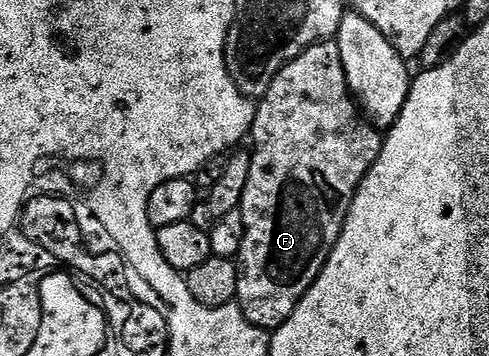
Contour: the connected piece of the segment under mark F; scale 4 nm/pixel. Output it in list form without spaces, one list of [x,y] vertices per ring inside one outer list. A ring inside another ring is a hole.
[[[335,40],[306,47],[298,59],[286,63],[270,83],[270,91],[259,98],[250,130],[250,179],[240,200],[240,214],[246,223],[246,239],[238,258],[238,291],[235,304],[250,323],[265,331],[279,329],[306,291],[318,279],[330,251],[340,238],[344,220],[365,175],[374,167],[382,144],[381,130],[375,129],[360,112],[348,89],[342,67],[342,51]]]

